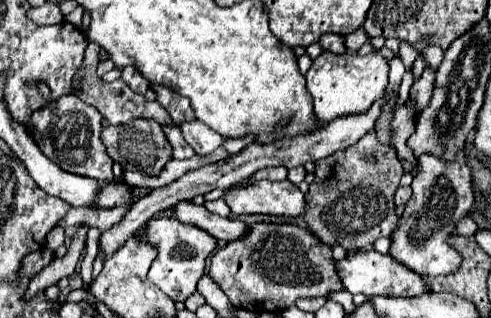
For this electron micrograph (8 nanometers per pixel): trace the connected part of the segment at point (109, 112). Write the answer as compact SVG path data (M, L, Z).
M89 42L87 46L87 52L85 52L85 60L83 60L83 66L79 68L79 72L73 76L73 94L79 96L83 102L95 106L103 118L109 122L109 124L127 124L131 120L137 120L137 118L153 118L157 120L161 126L163 124L173 124L173 120L167 116L167 110L163 106L159 106L157 102L149 102L145 100L145 96L133 92L123 80L115 80L111 84L103 82L99 76L97 76L97 64L99 64L99 52L101 52L101 46L95 44L95 42Z

